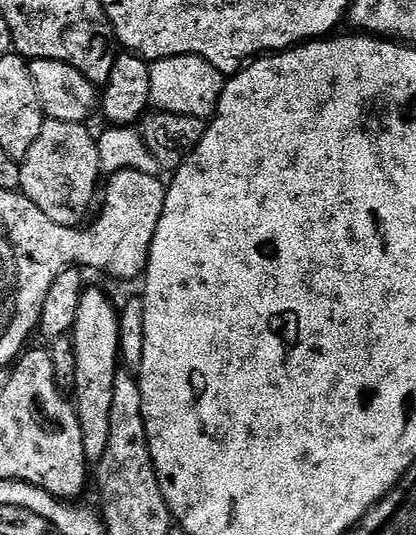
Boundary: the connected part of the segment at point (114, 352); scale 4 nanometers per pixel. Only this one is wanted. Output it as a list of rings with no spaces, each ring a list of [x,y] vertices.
[[[88,285],[81,296],[81,304],[77,307],[77,320],[70,332],[70,341],[75,341],[75,398],[73,394],[73,405],[75,413],[79,416],[83,443],[88,459],[98,460],[103,455],[109,444],[109,419],[113,413],[113,384],[115,376],[121,369],[120,361],[120,311],[115,310],[111,298],[103,290]]]

